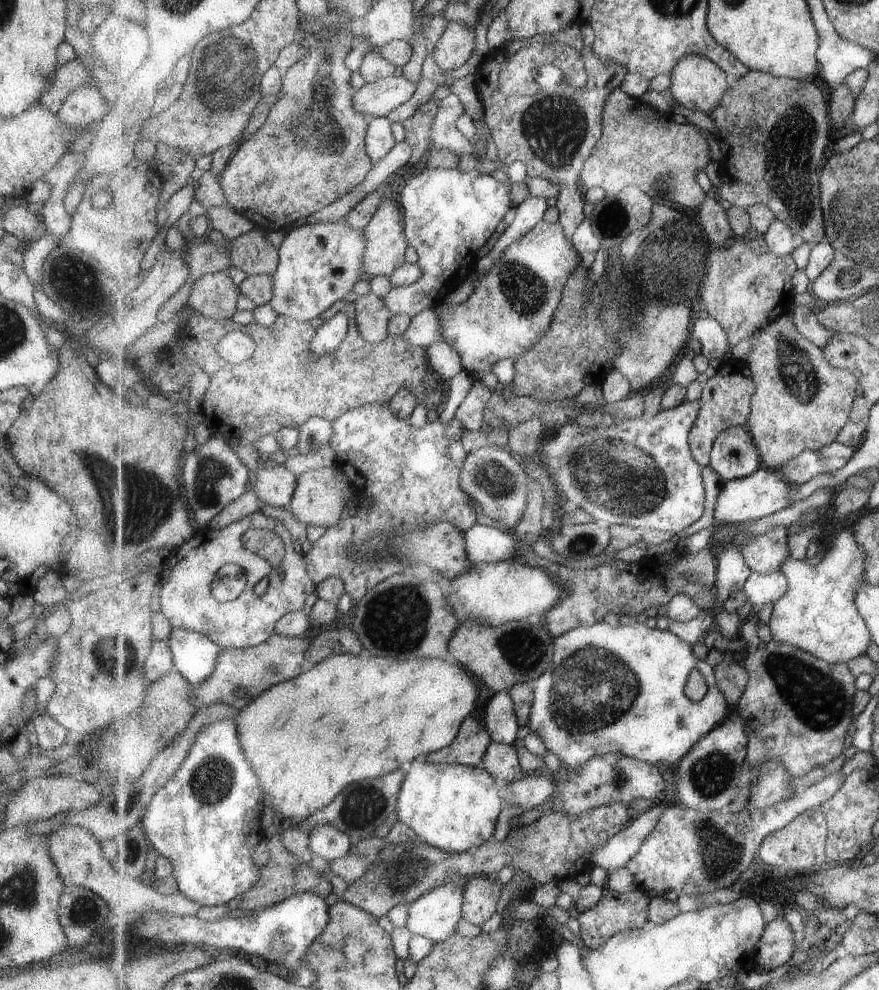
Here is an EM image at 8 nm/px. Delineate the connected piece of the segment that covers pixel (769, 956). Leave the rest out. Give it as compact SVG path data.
M785 919L771 921L756 946L755 955L758 964L766 971L771 972L777 966L787 964L795 957L795 932Z

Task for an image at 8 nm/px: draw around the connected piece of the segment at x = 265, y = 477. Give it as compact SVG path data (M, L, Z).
M281 465L281 472L253 474L253 486L265 504L289 509L297 490L297 472Z

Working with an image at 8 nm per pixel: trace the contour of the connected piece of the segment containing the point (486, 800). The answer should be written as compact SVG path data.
M427 760L423 764L413 763L407 774L398 802L398 820L412 828L425 845L450 853L464 853L477 850L493 838L497 818L503 808L508 806L506 783L499 782L485 769L467 765L435 764Z

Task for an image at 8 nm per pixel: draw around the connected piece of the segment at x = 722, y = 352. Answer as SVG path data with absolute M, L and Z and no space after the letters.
M709 316L694 322L691 339L700 343L701 353L708 359L717 358L722 363L733 358L727 331L722 324Z

